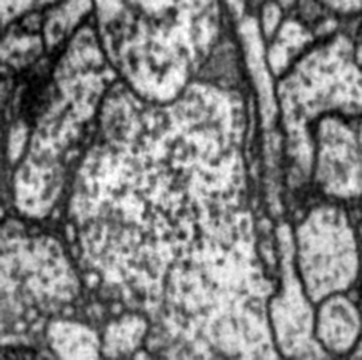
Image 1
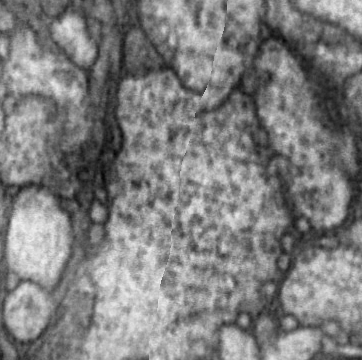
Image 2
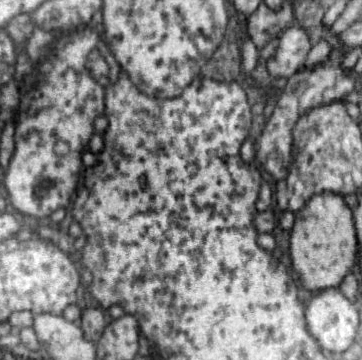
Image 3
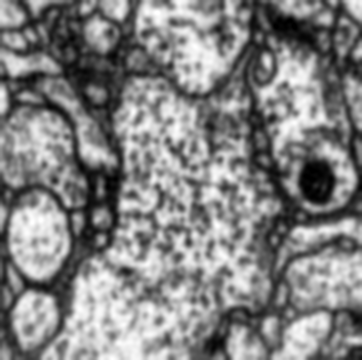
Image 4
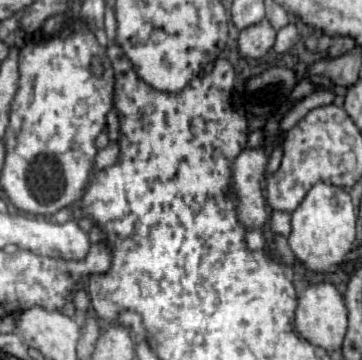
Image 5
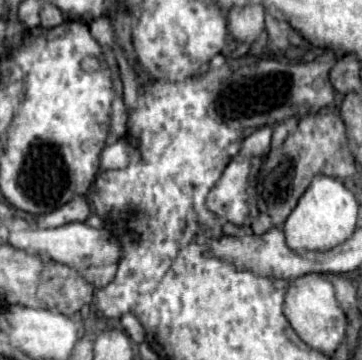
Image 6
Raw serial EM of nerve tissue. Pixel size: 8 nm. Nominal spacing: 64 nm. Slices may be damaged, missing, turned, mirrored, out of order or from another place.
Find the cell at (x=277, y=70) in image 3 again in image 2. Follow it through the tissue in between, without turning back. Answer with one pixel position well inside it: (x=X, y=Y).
(x=68, y=34)

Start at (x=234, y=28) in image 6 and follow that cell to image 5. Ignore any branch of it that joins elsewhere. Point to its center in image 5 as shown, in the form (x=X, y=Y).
(x=248, y=8)

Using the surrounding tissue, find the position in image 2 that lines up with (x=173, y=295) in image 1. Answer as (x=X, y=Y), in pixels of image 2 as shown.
(x=186, y=306)

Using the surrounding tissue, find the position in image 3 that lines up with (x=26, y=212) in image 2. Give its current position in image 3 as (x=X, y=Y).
(x=337, y=223)

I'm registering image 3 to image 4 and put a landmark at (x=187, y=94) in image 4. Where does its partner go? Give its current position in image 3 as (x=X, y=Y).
(x=174, y=94)

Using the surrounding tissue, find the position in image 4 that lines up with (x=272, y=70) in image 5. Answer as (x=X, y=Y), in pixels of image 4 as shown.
(x=89, y=70)

